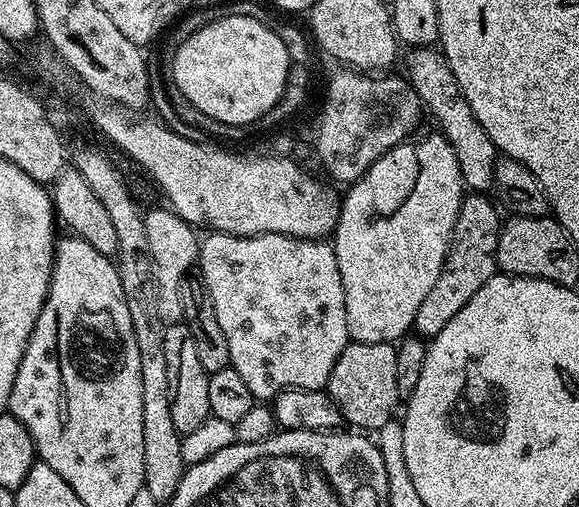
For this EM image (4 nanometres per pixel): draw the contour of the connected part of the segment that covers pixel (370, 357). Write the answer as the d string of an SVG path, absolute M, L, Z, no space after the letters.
M351 341L343 350L331 372L326 390L339 407L343 419L354 425L351 427L376 432L382 424L393 421L396 406L400 404L395 379L396 364L396 346L390 342L366 344Z

